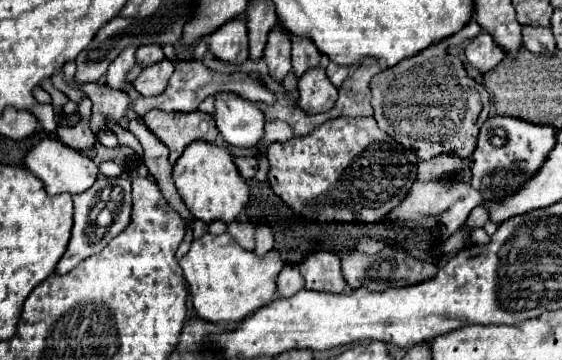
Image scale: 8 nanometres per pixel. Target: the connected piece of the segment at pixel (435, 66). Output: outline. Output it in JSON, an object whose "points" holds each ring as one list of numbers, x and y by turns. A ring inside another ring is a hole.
{"points":[[470,21,446,41,428,47,412,59,400,61,388,71,380,71,370,83,374,119,378,121,378,127,406,149,414,151,422,161,442,153,450,153,460,159,472,157,478,131,488,119,490,93,486,87,480,87,468,77,460,59,448,55,448,47,462,45,466,39,474,39,480,31,480,25]]}

